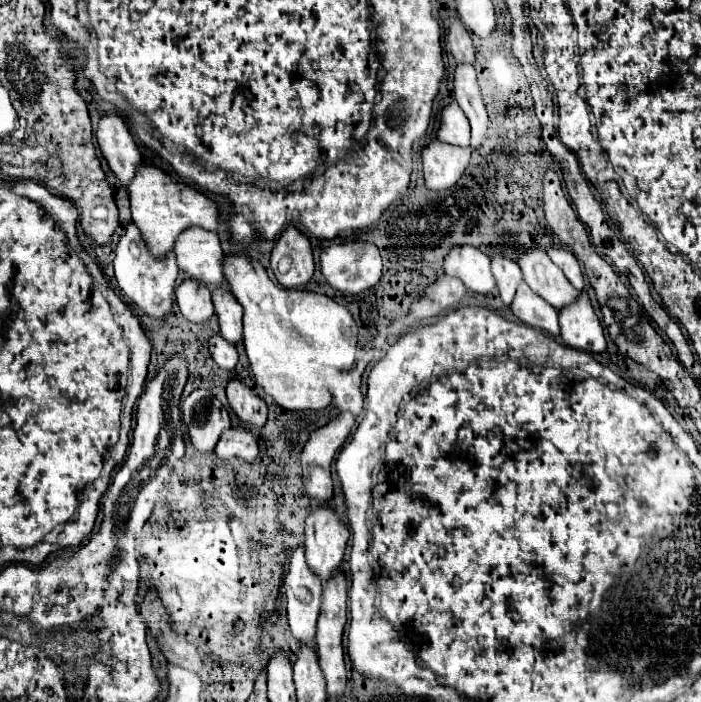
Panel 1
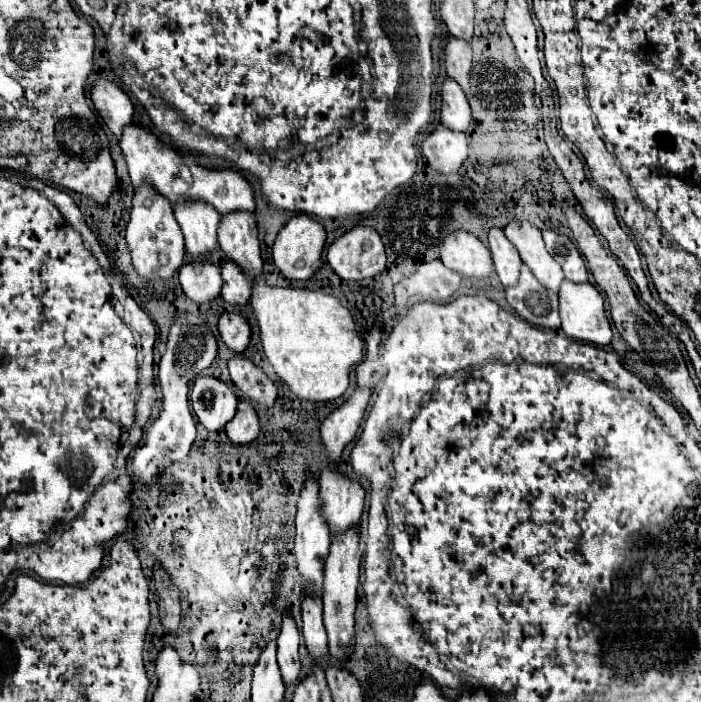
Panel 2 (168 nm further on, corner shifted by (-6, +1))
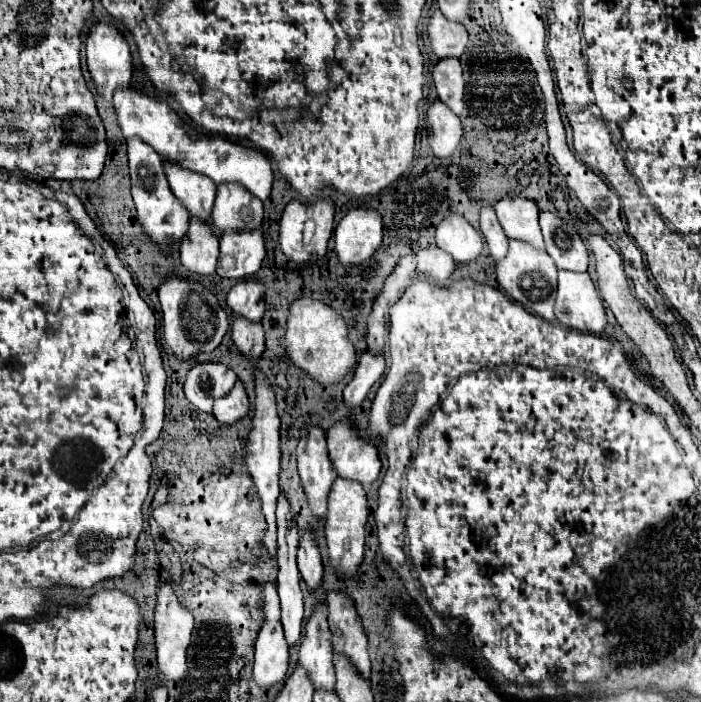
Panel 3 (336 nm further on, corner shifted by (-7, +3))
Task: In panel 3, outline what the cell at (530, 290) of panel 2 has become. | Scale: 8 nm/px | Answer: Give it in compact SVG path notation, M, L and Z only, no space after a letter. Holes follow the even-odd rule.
M510 240L508 254L496 262L496 276L504 292L528 312L554 322L554 288L556 288L556 264L546 250L534 248L522 240Z

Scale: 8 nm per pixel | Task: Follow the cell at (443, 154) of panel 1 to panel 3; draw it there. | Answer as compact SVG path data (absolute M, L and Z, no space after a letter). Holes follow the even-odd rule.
M432 100L428 108L428 142L438 158L450 158L462 138L460 118L442 102Z

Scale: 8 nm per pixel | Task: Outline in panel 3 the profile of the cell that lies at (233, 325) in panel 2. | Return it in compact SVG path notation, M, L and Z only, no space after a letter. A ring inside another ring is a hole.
M238 282L228 294L228 306L232 314L248 316L248 320L258 322L264 314L264 284L262 282Z

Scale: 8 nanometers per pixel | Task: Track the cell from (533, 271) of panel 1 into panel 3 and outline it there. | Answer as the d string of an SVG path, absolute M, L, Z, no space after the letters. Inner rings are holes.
M504 196L494 204L498 220L508 238L526 240L534 248L544 248L542 232L538 226L538 206L520 196Z

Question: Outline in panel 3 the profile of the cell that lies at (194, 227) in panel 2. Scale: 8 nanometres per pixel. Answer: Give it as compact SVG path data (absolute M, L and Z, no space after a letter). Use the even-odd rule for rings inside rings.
M164 160L164 172L170 182L172 192L188 208L188 212L192 216L200 216L208 220L214 206L216 184L208 176L186 170L170 160Z

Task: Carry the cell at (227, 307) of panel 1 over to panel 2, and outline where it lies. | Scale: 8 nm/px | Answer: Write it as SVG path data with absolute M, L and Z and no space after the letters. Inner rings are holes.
M225 262L221 266L221 274L223 274L221 298L233 306L245 306L251 296L249 278L245 278L245 274L241 274L237 266L233 266L233 262Z

